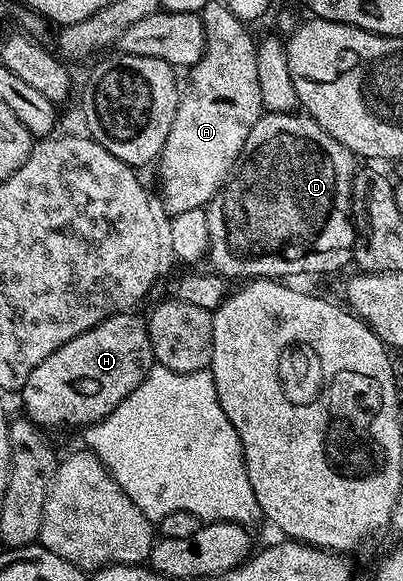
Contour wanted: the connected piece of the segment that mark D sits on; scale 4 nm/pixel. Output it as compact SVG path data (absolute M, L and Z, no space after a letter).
M271 112L268 113L267 119L274 123L274 127L265 127L266 125L258 125L251 129L251 133L247 133L247 141L243 145L241 155L237 159L237 166L229 173L229 178L225 180L224 186L219 188L215 193L215 197L207 205L205 216L207 217L207 229L209 230L209 250L207 252L207 263L210 263L214 272L220 273L230 281L248 281L250 279L275 279L280 280L282 277L289 277L285 275L305 275L314 271L317 275L325 275L328 271L337 271L340 267L350 266L353 263L353 178L356 177L359 170L358 160L355 158L352 151L349 151L343 145L339 145L339 141L335 141L335 137L331 137L331 133L327 133L318 123L312 122L308 115L304 113L294 112Z

